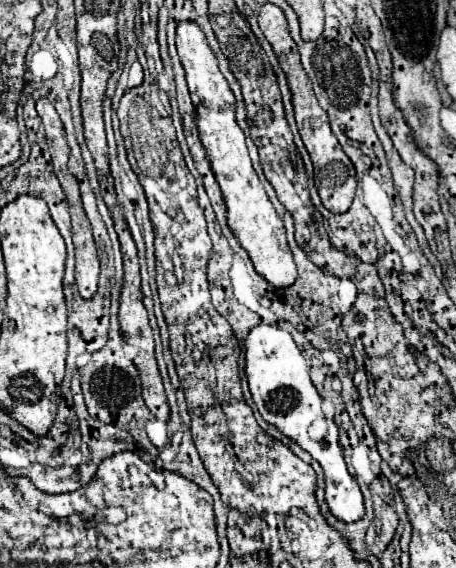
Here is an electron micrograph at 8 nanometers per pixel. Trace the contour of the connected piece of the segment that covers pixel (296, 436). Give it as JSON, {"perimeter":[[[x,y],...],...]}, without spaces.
{"perimeter":[[[259,324],[247,336],[247,380],[253,394],[253,402],[261,412],[263,420],[277,426],[285,436],[295,440],[303,450],[307,450],[325,472],[325,500],[335,518],[343,522],[357,522],[365,516],[363,494],[357,480],[347,472],[343,460],[343,448],[339,446],[339,428],[335,422],[327,420],[321,410],[321,396],[313,386],[309,372],[305,368],[305,358],[301,356],[291,334],[279,326]]]}

